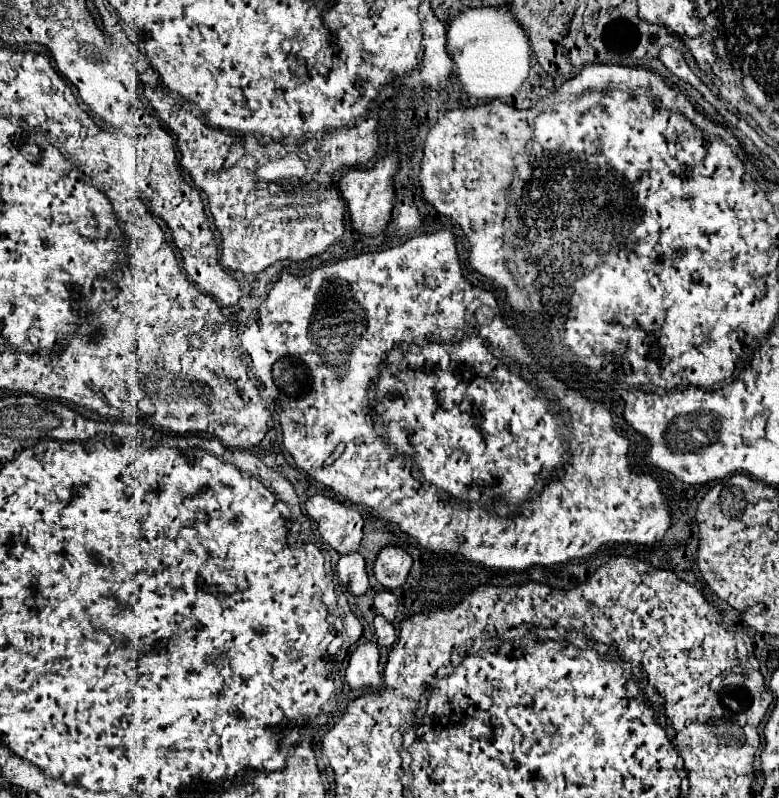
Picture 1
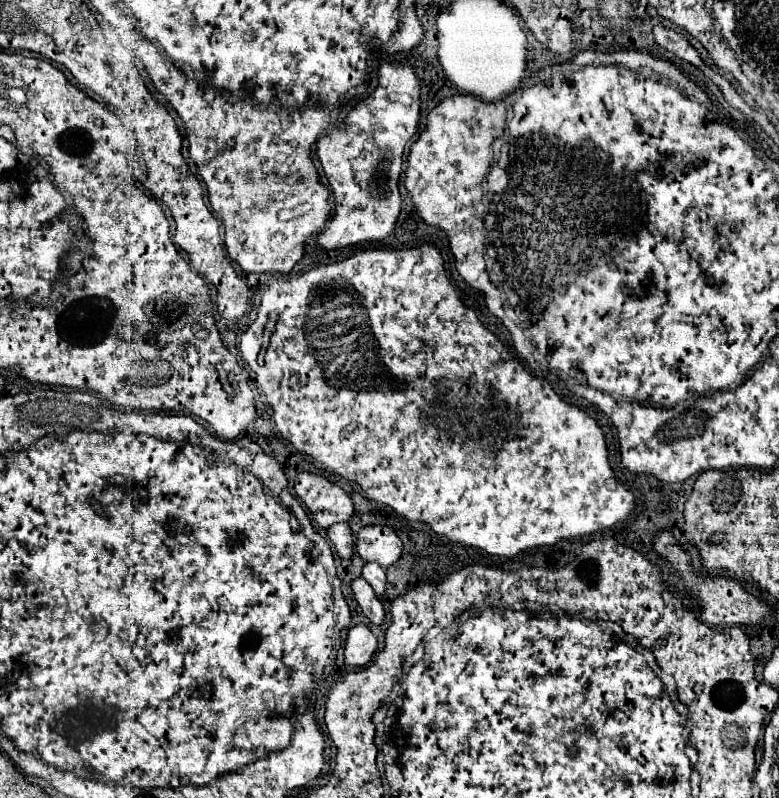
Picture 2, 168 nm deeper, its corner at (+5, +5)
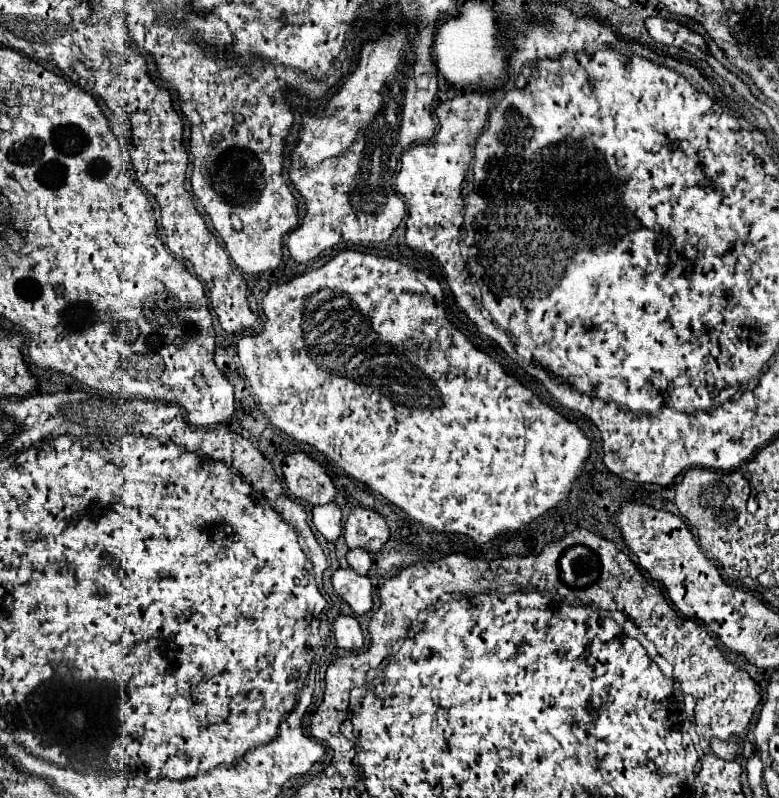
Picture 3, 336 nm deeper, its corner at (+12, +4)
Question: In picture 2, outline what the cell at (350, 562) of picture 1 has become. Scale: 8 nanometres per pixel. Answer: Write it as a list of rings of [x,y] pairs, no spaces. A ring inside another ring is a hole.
[[[339,522],[339,524],[331,526],[327,530],[327,536],[333,542],[333,546],[335,546],[335,550],[339,552],[341,558],[345,558],[345,560],[353,558],[355,542],[353,542],[353,534],[351,534],[351,530],[349,530],[349,526],[345,522]]]

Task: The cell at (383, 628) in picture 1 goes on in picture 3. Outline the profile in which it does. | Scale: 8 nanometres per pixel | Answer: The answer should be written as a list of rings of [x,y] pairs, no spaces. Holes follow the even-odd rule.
[[[352,567],[336,569],[332,575],[332,587],[356,615],[364,615],[372,609],[372,585],[366,575],[356,575]]]

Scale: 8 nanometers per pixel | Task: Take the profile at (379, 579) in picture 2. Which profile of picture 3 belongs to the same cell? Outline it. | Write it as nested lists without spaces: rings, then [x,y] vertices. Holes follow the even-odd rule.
[[[348,549],[348,553],[346,553],[346,561],[348,561],[348,565],[356,571],[356,573],[360,573],[360,575],[366,575],[368,573],[368,569],[370,569],[370,555],[368,555],[368,551],[364,551],[364,549]]]

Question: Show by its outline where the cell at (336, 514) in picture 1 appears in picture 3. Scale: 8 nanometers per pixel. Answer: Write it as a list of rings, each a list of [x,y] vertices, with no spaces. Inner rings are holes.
[[[296,451],[284,457],[282,461],[282,473],[288,485],[288,491],[308,501],[310,505],[326,505],[334,501],[336,489],[324,467],[312,459],[310,455]]]

